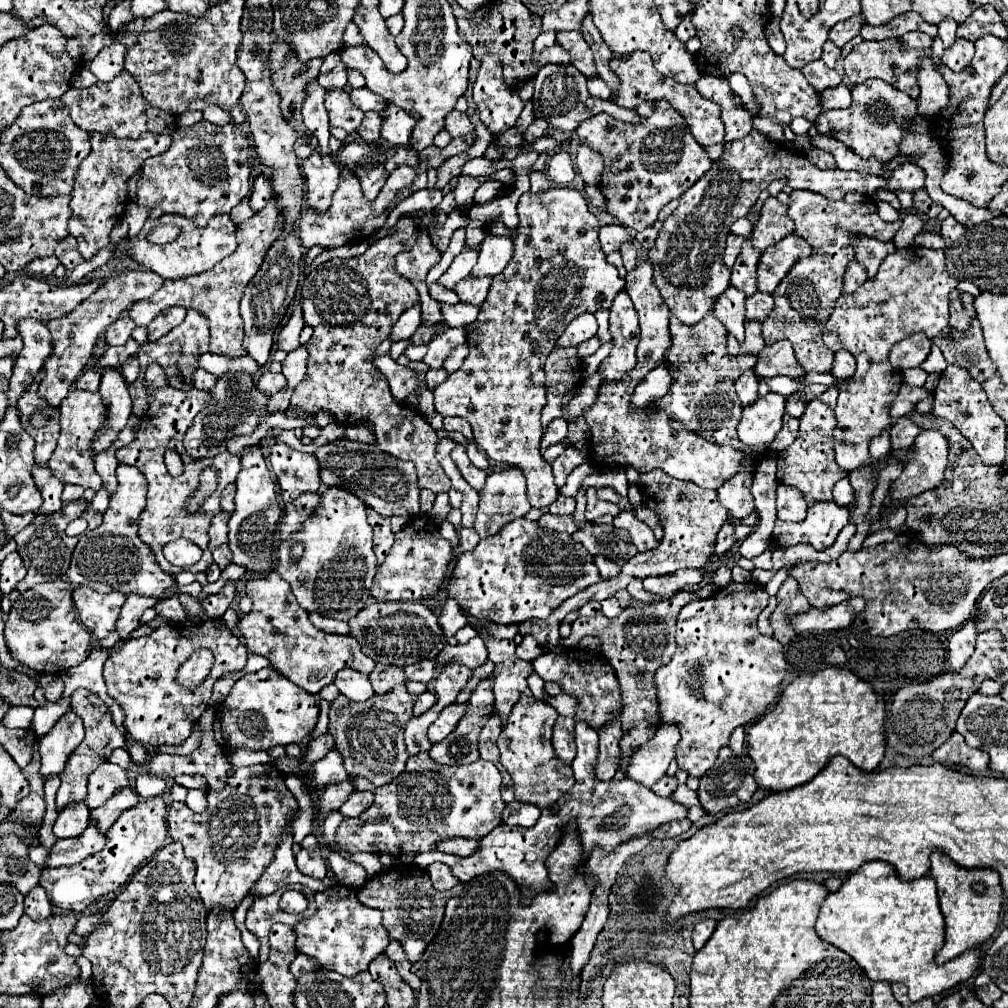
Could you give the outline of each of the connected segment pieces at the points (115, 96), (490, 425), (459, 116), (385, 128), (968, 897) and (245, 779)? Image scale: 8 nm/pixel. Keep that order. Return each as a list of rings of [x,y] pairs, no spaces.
[[[126,71],[118,73],[118,77],[114,77],[110,83],[98,81],[86,89],[70,87],[60,99],[66,105],[66,109],[70,111],[72,121],[90,133],[92,131],[108,133],[108,129],[110,129],[120,139],[124,139],[124,137],[138,139],[146,131],[172,133],[172,129],[176,129],[176,117],[168,111],[148,105],[148,101],[142,97],[138,81],[134,81],[134,77],[130,77],[130,73],[126,73]]]
[[[552,187],[540,193],[528,191],[518,201],[518,219],[520,223],[518,235],[514,237],[514,255],[506,269],[492,279],[488,297],[480,307],[478,319],[466,329],[466,343],[470,347],[468,357],[458,371],[450,373],[448,379],[434,389],[434,407],[442,417],[466,417],[466,421],[472,425],[474,439],[486,453],[486,457],[490,461],[496,461],[494,465],[520,469],[528,483],[530,505],[536,509],[546,509],[558,497],[552,467],[548,461],[544,461],[540,453],[540,409],[546,403],[542,367],[548,353],[554,349],[554,341],[562,335],[564,323],[574,321],[580,313],[610,309],[610,333],[614,347],[610,355],[600,363],[598,373],[602,375],[602,381],[620,381],[636,365],[636,347],[640,341],[640,333],[636,309],[632,307],[628,293],[625,290],[620,291],[624,289],[624,279],[620,279],[618,269],[606,261],[606,255],[600,249],[598,221],[588,211],[586,199],[580,191],[568,187]]]
[[[452,111],[452,113],[446,117],[444,129],[446,129],[452,137],[462,137],[462,135],[466,135],[466,133],[472,133],[472,131],[474,131],[474,125],[470,123],[470,119],[468,119],[466,113]]]
[[[394,103],[388,105],[386,113],[382,115],[382,139],[388,141],[390,145],[408,145],[410,143],[410,133],[414,127],[414,119],[396,107]]]
[[[940,851],[932,853],[930,861],[932,861],[930,875],[938,885],[940,909],[946,923],[946,941],[934,961],[936,965],[942,965],[962,955],[964,951],[986,943],[992,937],[1000,919],[1002,887],[1000,887],[1000,877],[994,869],[964,869],[958,867],[950,857],[946,857]]]
[[[208,707],[196,721],[202,727],[204,739],[190,755],[150,755],[146,763],[146,771],[161,778],[204,775],[208,779],[208,809],[204,813],[190,811],[184,802],[172,801],[168,807],[168,831],[172,839],[184,845],[184,855],[194,859],[194,885],[208,911],[214,905],[234,909],[246,897],[266,865],[270,865],[286,817],[298,809],[276,765],[236,767],[226,759],[226,749],[212,735],[214,719],[216,711]]]

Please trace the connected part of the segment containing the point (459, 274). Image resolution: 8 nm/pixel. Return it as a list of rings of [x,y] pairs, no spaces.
[[[464,247],[456,259],[452,261],[450,269],[438,279],[438,285],[442,285],[444,289],[454,289],[458,281],[466,279],[472,271],[472,267],[476,265],[476,259],[478,259],[478,247]]]

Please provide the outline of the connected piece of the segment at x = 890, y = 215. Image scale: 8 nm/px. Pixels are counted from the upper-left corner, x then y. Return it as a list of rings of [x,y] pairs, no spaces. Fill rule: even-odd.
[[[878,203],[878,215],[880,215],[882,221],[888,221],[888,223],[896,221],[900,217],[900,213],[892,205],[888,205],[888,203]]]

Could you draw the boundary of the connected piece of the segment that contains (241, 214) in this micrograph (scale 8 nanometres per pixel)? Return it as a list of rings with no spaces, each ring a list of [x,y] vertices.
[[[244,199],[242,203],[238,203],[232,211],[230,211],[230,219],[238,225],[238,223],[242,223],[242,221],[246,221],[246,219],[250,219],[254,215],[254,209],[250,209],[250,205],[248,205],[248,201]]]

